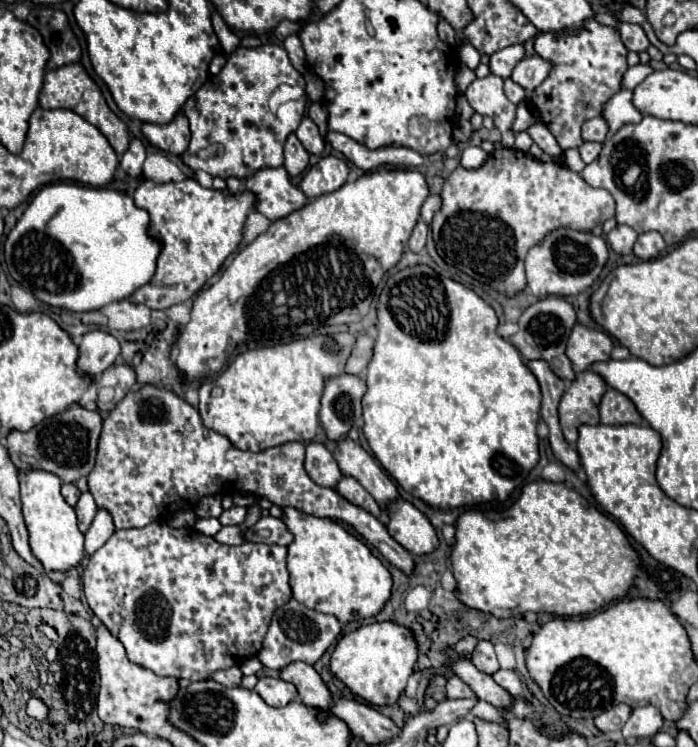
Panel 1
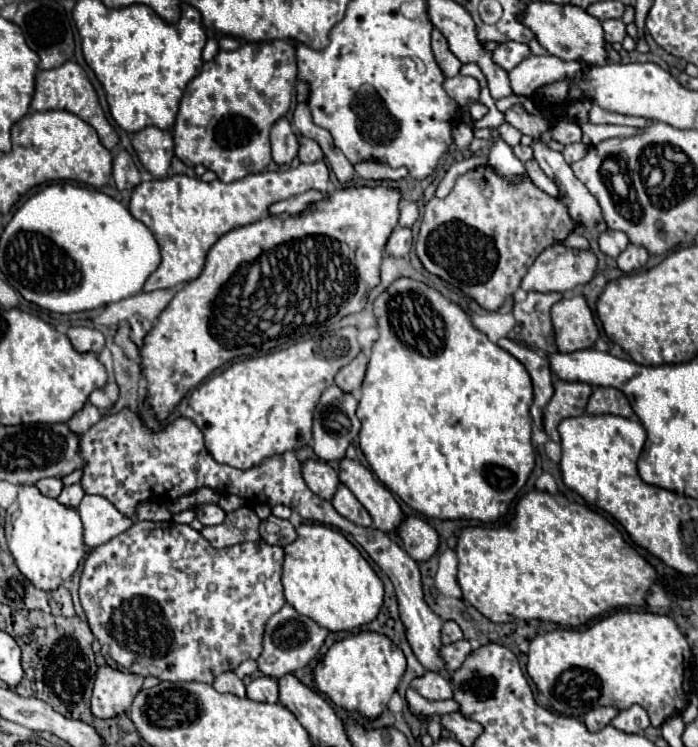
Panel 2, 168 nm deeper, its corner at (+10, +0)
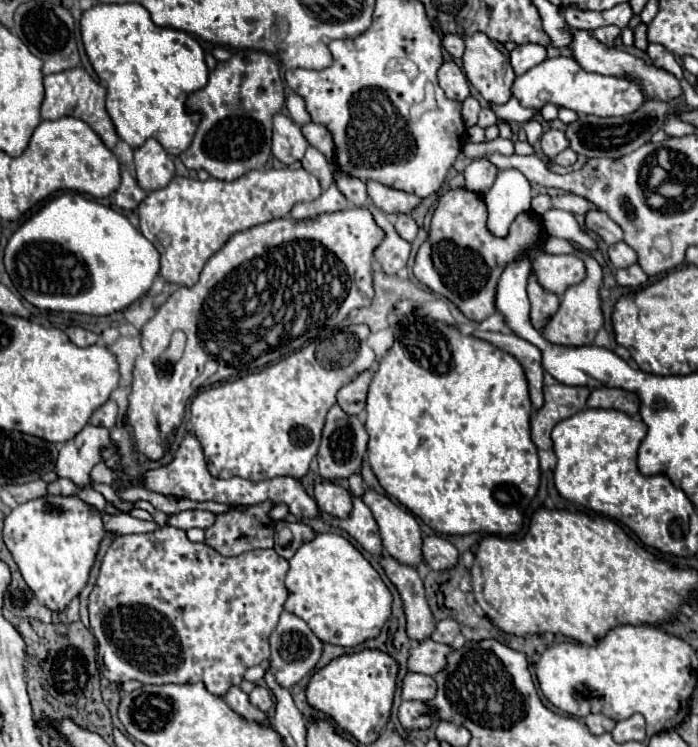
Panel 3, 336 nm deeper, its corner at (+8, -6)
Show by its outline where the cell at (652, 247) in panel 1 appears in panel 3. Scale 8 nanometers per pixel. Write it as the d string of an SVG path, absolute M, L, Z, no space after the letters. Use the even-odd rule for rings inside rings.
M631 265L627 269L619 269L617 271L617 283L621 287L631 287L631 289L639 289L643 285L647 285L649 277L643 273L643 269L639 265Z

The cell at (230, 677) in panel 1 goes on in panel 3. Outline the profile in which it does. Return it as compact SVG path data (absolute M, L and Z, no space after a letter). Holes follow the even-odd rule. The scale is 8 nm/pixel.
M231 687L231 689L229 689L229 693L227 693L227 697L225 697L225 703L227 703L237 715L241 715L243 719L255 721L255 723L259 723L259 725L263 725L263 727L269 727L269 717L267 717L263 711L255 709L255 707L249 703L247 693L243 693L239 687Z

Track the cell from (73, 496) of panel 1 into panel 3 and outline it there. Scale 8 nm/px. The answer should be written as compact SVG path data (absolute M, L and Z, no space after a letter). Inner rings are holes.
M31 481L31 483L23 483L23 485L5 485L5 489L15 497L17 503L25 503L25 501L43 497L47 493L47 483Z

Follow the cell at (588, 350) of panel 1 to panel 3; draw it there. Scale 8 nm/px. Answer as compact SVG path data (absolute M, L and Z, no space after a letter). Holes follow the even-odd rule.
M549 237L545 243L545 251L549 253L575 253L585 261L587 267L587 277L573 287L567 287L567 291L561 297L561 307L559 311L549 319L549 323L541 329L543 337L549 339L551 343L561 343L561 345L589 345L595 337L595 333L603 327L603 313L601 313L601 299L599 299L599 287L601 287L601 267L599 263L589 255L573 249L573 245L565 239L559 237Z

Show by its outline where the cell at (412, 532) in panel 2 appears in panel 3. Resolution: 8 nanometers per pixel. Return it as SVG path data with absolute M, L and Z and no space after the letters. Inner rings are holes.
M431 535L423 541L423 555L425 563L435 571L451 569L459 561L459 551L455 549L455 545L451 545L447 539L439 535Z

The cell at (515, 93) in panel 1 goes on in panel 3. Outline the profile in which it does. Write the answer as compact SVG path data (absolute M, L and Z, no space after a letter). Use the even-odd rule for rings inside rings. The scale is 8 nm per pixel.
M475 33L475 35L461 35L467 49L463 55L463 71L467 79L475 85L475 89L485 97L485 101L503 105L511 99L511 85L515 81L513 67L509 63L509 55L501 49L497 41L491 41L485 33Z

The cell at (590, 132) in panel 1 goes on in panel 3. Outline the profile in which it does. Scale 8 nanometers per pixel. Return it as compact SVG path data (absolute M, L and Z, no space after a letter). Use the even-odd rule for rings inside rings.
M547 129L539 141L541 141L541 149L543 149L545 157L549 157L549 159L553 159L557 153L561 153L563 149L569 147L567 137L559 129Z

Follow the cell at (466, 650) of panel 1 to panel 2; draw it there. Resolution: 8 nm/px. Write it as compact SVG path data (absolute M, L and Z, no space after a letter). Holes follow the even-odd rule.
M445 621L443 623L443 635L441 635L441 639L443 639L443 645L445 643L455 643L455 641L461 641L463 639L463 633L461 633L461 629L459 629L457 623Z

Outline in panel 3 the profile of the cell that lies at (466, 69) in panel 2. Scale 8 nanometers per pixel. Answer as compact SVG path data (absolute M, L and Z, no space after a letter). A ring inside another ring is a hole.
M511 97L505 105L491 105L491 109L495 111L495 115L497 115L499 119L505 119L505 121L525 123L525 121L537 117L537 111L523 107L515 97Z

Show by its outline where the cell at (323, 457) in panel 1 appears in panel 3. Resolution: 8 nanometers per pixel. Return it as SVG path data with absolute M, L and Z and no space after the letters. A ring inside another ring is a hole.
M323 481L315 485L315 501L321 513L333 515L337 519L345 519L351 513L351 493L343 489L339 483Z

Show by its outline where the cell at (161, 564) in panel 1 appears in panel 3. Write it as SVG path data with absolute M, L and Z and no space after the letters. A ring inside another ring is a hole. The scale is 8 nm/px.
M165 525L153 533L139 533L139 535L127 535L127 537L117 537L111 547L107 549L101 571L97 577L97 583L89 595L89 619L93 633L97 637L97 655L99 661L103 663L103 675L113 681L113 683L123 683L129 679L135 679L139 683L199 683L203 681L205 687L217 695L223 697L229 687L239 685L243 681L243 675L249 667L261 665L263 661L269 659L269 635L275 629L279 615L283 611L283 603L287 599L287 587L285 587L285 575L287 575L289 563L287 559L279 557L273 549L255 549L241 553L237 557L223 557L215 549L211 549L205 543L193 543L187 539L183 529L175 529L171 525Z

